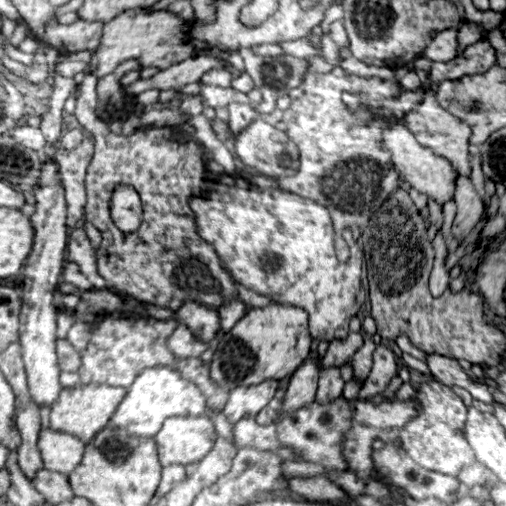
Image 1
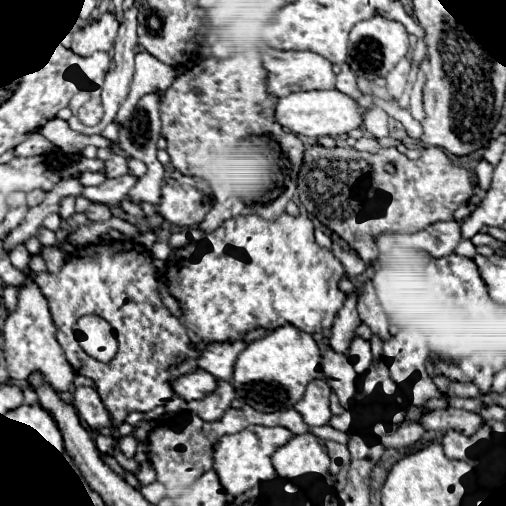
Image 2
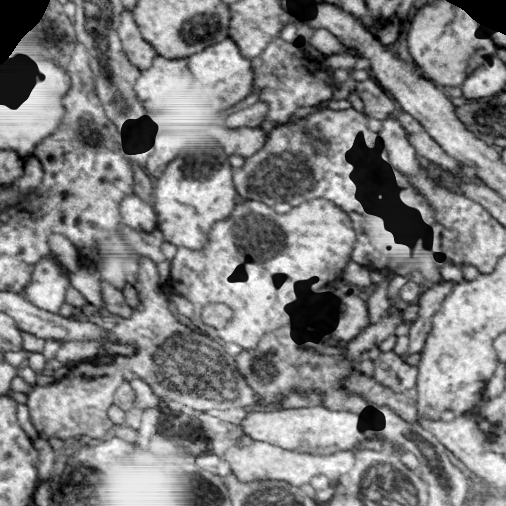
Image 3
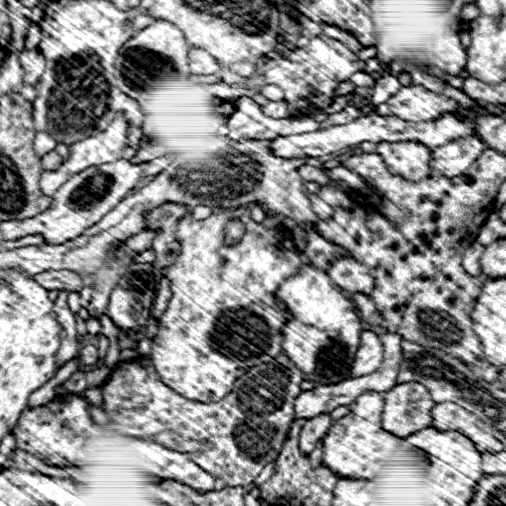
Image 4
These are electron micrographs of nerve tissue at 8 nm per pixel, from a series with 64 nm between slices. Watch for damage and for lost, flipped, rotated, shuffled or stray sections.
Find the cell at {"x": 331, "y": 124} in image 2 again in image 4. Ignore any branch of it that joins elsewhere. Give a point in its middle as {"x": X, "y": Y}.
{"x": 80, "y": 205}

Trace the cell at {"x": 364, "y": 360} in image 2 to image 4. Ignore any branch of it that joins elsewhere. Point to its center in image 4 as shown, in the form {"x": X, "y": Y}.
{"x": 321, "y": 253}

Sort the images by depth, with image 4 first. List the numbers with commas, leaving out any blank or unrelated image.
4, 3, 1, 2

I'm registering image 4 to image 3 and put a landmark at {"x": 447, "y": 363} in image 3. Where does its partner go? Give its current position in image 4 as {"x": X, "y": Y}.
{"x": 25, "y": 311}

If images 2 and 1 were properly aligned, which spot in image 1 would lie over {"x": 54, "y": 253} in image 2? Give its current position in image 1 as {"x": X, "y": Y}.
{"x": 132, "y": 121}

